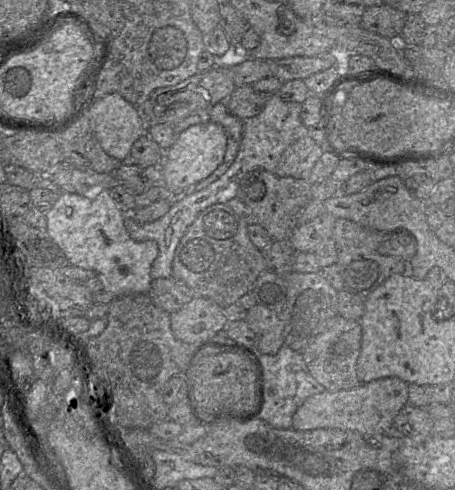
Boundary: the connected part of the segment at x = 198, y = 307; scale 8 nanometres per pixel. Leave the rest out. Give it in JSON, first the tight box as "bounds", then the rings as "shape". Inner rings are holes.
{"bounds":[170,296,228,345],"shape":[[[195,296],[170,315],[171,330],[176,339],[194,345],[209,340],[224,329],[228,320],[224,308],[208,298]]]}

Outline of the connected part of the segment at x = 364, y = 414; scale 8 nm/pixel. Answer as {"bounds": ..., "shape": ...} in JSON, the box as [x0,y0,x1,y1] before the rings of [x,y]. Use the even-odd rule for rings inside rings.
{"bounds":[291,377,407,436],"shape":[[[397,377],[378,379],[349,390],[325,390],[310,396],[293,415],[291,428],[296,431],[340,429],[364,436],[379,436],[393,426],[394,418],[407,404],[407,383]]]}

